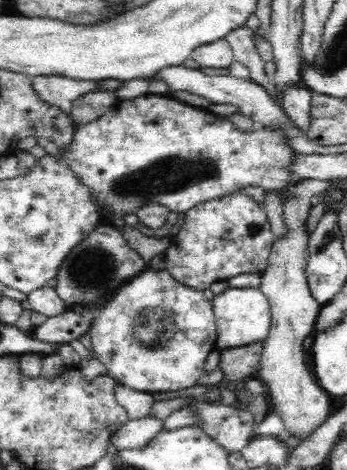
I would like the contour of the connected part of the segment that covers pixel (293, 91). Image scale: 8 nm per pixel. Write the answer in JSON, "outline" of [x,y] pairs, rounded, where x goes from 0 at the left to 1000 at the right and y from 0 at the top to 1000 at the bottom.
{"outline":[[[876,181],[836,187],[836,191],[824,191],[818,213],[807,223],[862,283],[879,289],[890,277],[899,200],[902,196]]]}

